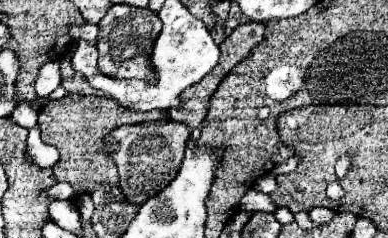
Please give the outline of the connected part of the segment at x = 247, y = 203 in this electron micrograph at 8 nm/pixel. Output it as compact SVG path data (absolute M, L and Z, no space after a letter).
M249 189L243 195L243 199L241 199L241 209L245 209L245 211L267 211L267 213L273 213L277 207L275 207L275 203L271 201L269 195L259 193L255 189Z

